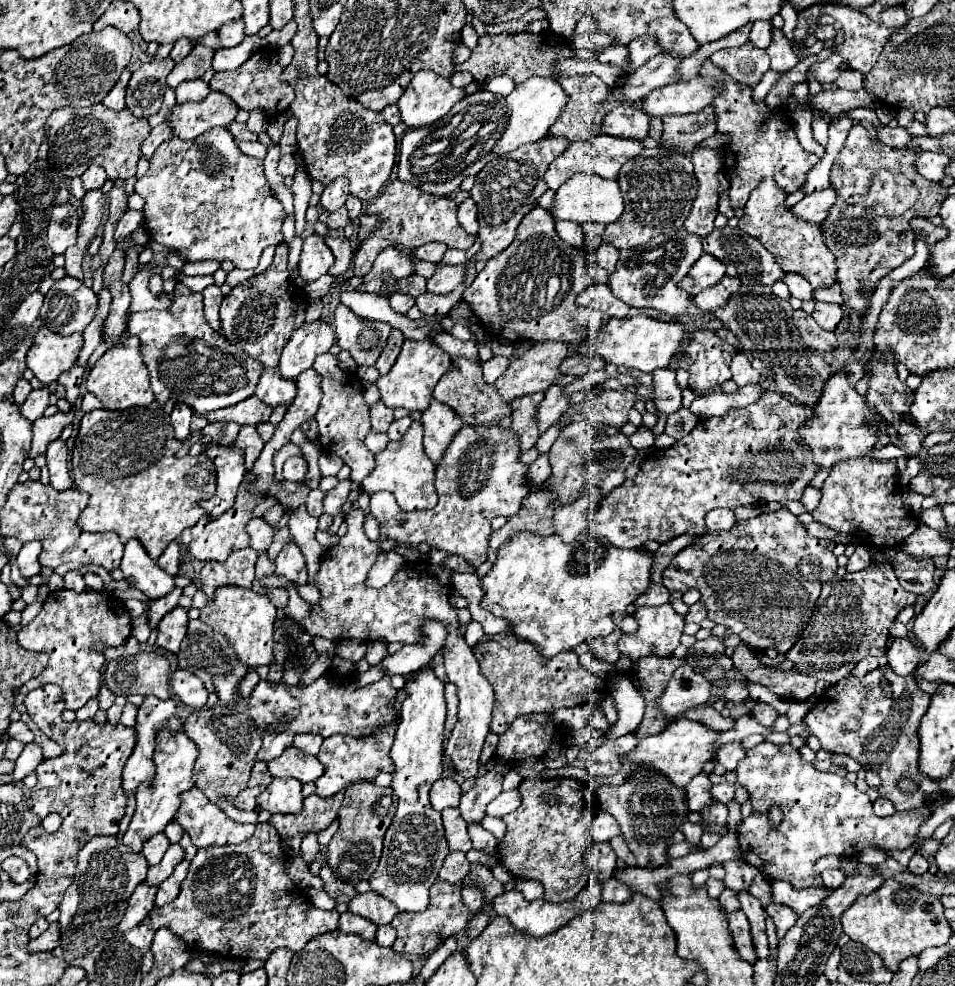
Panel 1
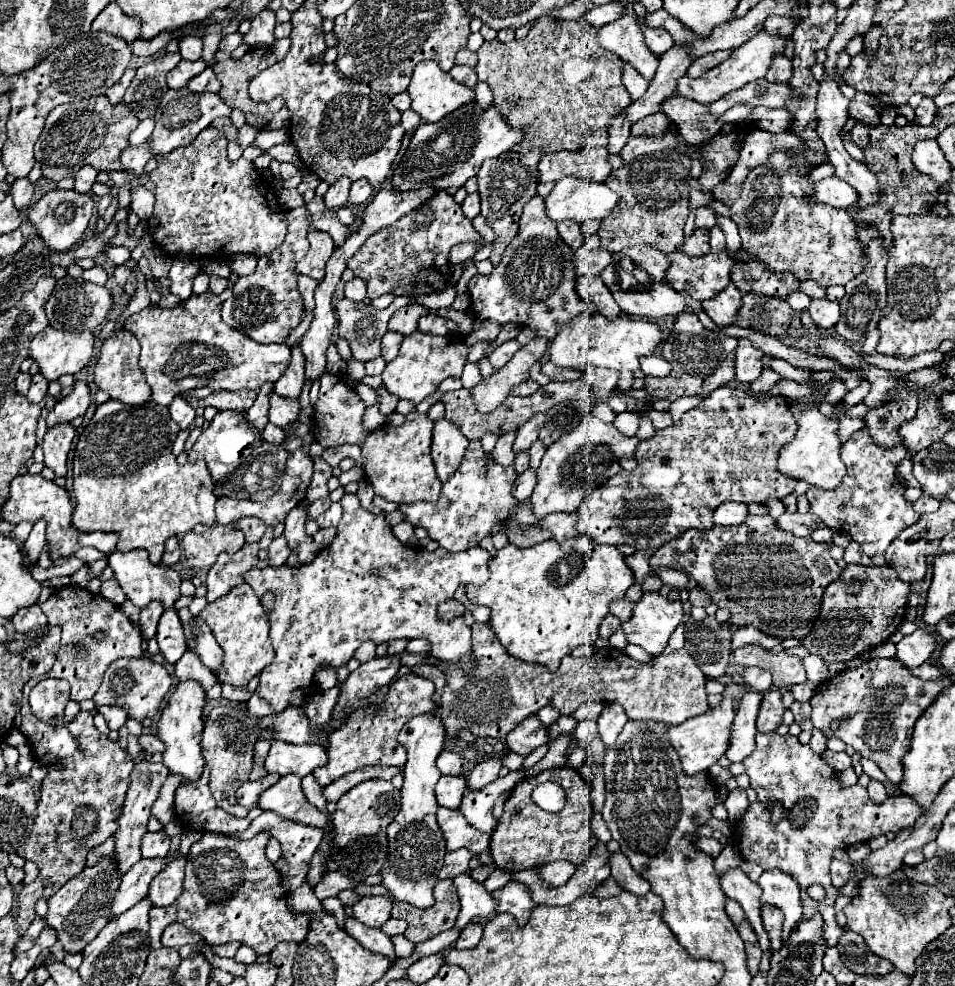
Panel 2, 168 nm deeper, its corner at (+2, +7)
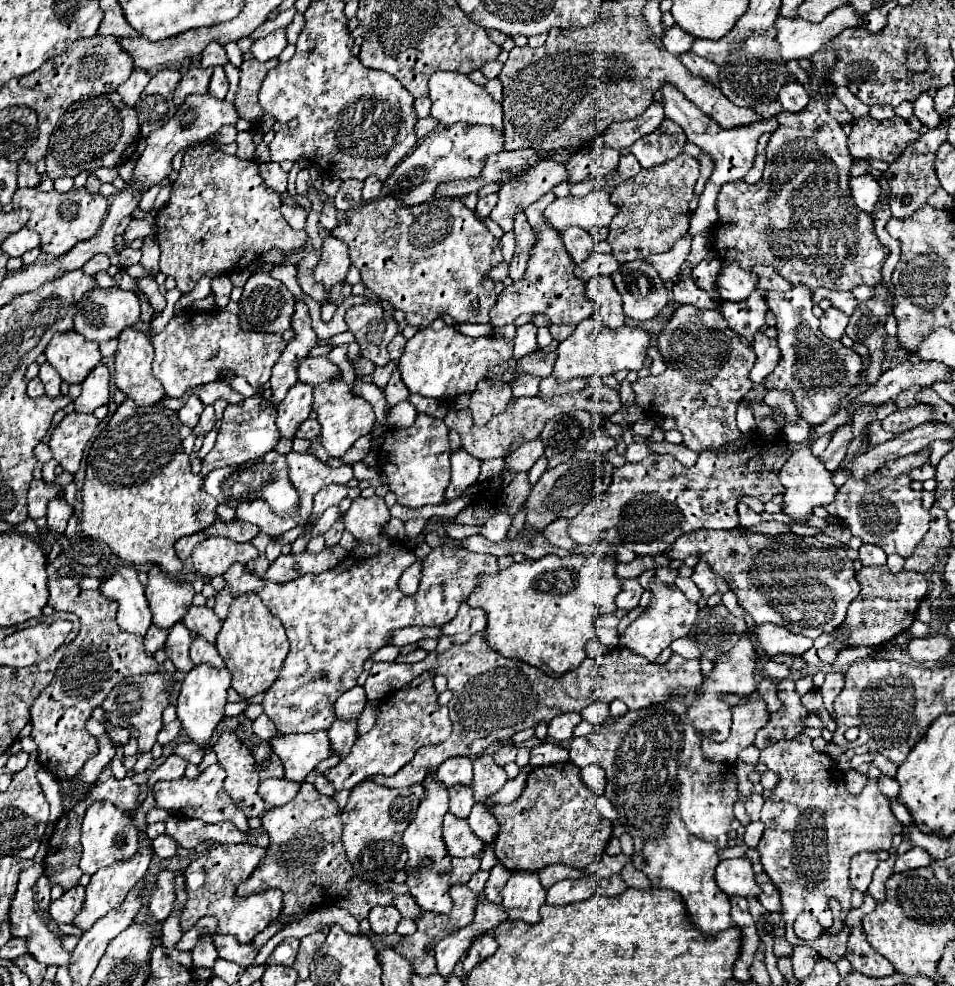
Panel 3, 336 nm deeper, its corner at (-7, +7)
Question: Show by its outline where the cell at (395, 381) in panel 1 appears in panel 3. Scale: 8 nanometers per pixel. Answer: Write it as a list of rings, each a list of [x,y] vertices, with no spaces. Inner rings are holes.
[[[442,319],[430,323],[430,327],[418,331],[408,343],[398,361],[402,381],[410,393],[420,393],[424,397],[452,401],[460,393],[472,393],[480,379],[486,379],[488,369],[512,359],[512,341],[496,337],[472,339],[448,327]]]

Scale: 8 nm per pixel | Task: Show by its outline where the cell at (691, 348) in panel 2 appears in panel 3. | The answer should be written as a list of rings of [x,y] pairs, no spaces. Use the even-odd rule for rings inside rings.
[[[680,305],[674,315],[670,317],[668,325],[662,329],[658,337],[658,351],[664,357],[666,369],[658,377],[644,377],[632,385],[636,395],[636,405],[648,415],[662,415],[672,417],[676,421],[676,429],[682,433],[682,445],[692,451],[704,451],[712,447],[722,447],[726,443],[736,441],[742,433],[736,427],[736,407],[746,391],[752,389],[750,369],[754,365],[754,351],[746,345],[742,335],[734,333],[722,313],[718,309],[698,309],[694,305]]]

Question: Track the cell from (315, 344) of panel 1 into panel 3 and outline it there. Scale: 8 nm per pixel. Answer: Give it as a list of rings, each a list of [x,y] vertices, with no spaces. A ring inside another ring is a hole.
[[[298,381],[290,387],[284,401],[278,405],[276,425],[280,429],[282,439],[294,439],[300,423],[308,419],[312,411],[312,387],[308,383]]]

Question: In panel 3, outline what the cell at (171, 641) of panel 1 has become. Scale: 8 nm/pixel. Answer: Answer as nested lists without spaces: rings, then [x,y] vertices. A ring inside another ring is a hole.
[[[178,623],[178,625],[174,625],[170,629],[168,639],[166,639],[166,647],[164,647],[164,651],[170,657],[170,661],[176,665],[176,669],[184,671],[184,673],[188,673],[194,667],[194,663],[192,663],[192,659],[188,655],[190,643],[192,643],[190,631],[186,629],[184,623]]]

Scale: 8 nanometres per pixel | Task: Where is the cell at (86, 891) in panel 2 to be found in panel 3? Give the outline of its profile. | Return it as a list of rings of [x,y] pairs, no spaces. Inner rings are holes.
[[[84,887],[68,889],[60,899],[50,901],[50,915],[56,923],[72,923],[84,903]]]

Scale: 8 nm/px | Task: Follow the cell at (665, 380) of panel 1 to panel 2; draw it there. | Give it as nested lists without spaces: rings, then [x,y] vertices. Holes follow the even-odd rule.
[[[651,355],[641,359],[641,371],[645,375],[655,375],[655,377],[665,377],[671,373],[669,363],[665,363],[665,359],[661,359],[659,355]]]

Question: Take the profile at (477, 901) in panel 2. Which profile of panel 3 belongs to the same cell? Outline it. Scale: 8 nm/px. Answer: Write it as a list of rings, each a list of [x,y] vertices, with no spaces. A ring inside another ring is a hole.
[[[501,863],[495,865],[491,871],[488,881],[486,881],[486,889],[484,895],[486,899],[490,899],[490,903],[501,903],[502,898],[500,892],[511,875],[511,871],[506,869]]]

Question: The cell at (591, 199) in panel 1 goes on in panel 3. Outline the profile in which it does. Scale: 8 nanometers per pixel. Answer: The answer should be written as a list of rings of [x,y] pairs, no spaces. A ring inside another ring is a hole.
[[[596,189],[586,197],[564,197],[550,203],[544,211],[548,227],[562,233],[568,227],[608,227],[616,207],[610,203],[610,195],[604,189]]]

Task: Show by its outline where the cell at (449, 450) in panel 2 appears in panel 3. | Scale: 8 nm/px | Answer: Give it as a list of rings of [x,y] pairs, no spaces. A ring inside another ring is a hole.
[[[466,451],[452,453],[452,481],[446,489],[446,501],[458,499],[470,485],[478,481],[480,475],[480,463],[472,455],[466,455]]]

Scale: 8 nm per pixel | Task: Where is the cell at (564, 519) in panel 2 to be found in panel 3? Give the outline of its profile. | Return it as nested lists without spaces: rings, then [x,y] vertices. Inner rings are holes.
[[[558,519],[554,523],[550,523],[546,529],[544,529],[544,539],[546,543],[550,545],[556,545],[556,547],[564,547],[564,549],[574,549],[576,543],[572,539],[568,539],[566,535],[566,527],[568,527],[568,519]]]

